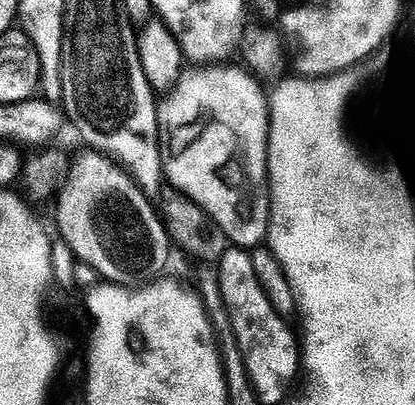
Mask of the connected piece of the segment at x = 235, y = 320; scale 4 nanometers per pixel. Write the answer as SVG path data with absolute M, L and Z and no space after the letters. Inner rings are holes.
M230 245L223 252L220 262L216 263L215 270L217 287L227 308L227 316L231 320L233 335L239 344L239 352L243 356L251 384L281 386L289 376L299 376L295 368L303 368L303 355L298 335L294 327L292 330L290 323L279 312L275 312L275 308L271 308L271 300L267 300L267 292L263 292L255 276L250 251Z

